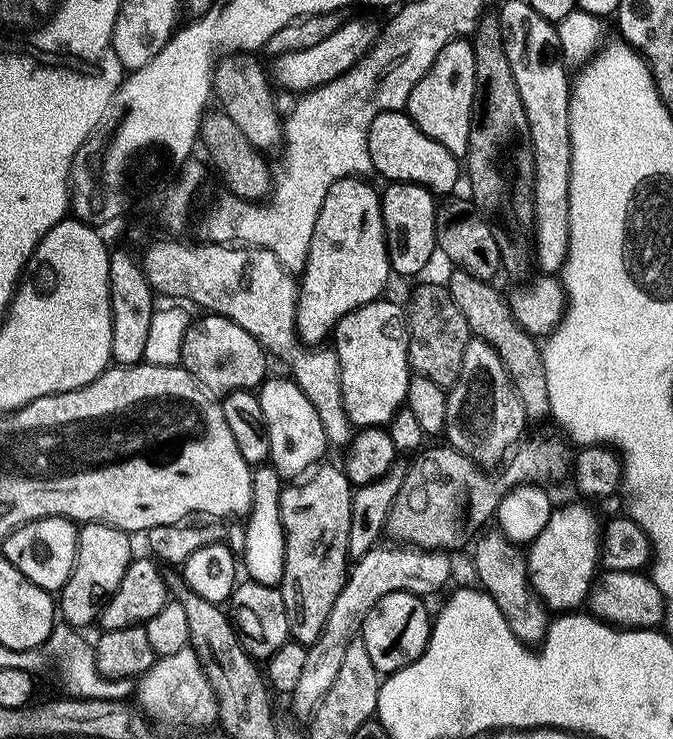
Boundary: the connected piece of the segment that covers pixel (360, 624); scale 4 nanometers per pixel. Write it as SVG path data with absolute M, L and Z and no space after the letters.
M386 545L377 546L353 565L347 586L343 588L342 594L334 604L322 638L309 647L301 681L290 697L290 703L299 721L304 719L307 721L315 715L315 711L325 700L326 694L330 692L331 686L334 686L335 679L338 678L339 671L342 670L346 652L353 641L361 635L369 614L382 598L402 592L429 598L428 596L440 591L452 576L452 562L447 557L449 555L443 551Z

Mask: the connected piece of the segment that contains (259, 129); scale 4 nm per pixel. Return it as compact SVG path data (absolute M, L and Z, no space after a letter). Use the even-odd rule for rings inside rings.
M237 53L225 57L213 73L213 95L228 117L232 118L242 134L262 154L269 154L283 147L284 128L282 116L276 110L272 87L258 59L251 53ZM269 80L269 82L268 82Z

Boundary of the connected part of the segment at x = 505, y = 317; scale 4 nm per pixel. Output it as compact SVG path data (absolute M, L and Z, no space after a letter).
M456 270L452 280L446 285L448 292L454 298L458 310L466 317L475 339L486 342L502 358L502 364L512 379L514 390L524 407L524 413L529 421L548 420L552 414L550 406L550 386L546 382L546 366L544 365L544 353L537 337L526 334L522 326L514 318L514 314L508 305L508 297L502 291L496 289L495 283L479 281L465 271Z

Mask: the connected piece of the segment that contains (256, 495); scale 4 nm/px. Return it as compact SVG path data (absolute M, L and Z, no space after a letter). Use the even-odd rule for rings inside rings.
M260 466L255 469L252 477L252 510L247 517L248 533L244 536L244 556L242 552L242 564L248 567L248 572L253 581L262 586L275 588L283 585L284 571L286 570L286 534L282 526L282 514L280 513L280 496L284 493L286 484L280 479L278 470L271 466Z

